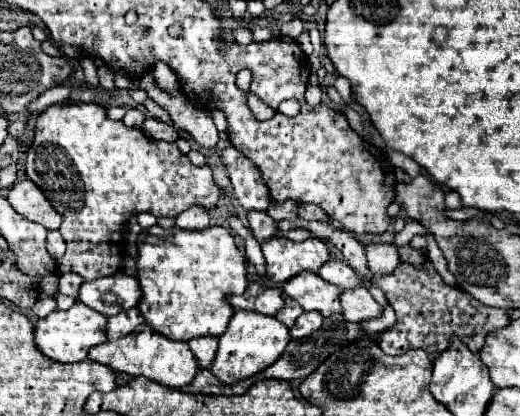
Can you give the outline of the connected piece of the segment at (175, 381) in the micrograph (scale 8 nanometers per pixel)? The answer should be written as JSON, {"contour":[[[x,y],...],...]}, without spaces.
{"contour":[[[142,324],[132,332],[130,336],[124,336],[120,340],[106,340],[100,346],[90,348],[90,360],[98,364],[106,364],[108,368],[114,368],[116,372],[128,374],[128,376],[146,376],[148,380],[154,380],[158,384],[170,386],[170,388],[182,388],[188,386],[196,374],[202,370],[198,364],[198,358],[190,352],[188,342],[176,342],[166,340],[166,336],[158,336],[148,324]]]}

